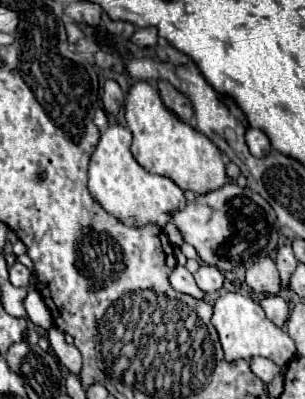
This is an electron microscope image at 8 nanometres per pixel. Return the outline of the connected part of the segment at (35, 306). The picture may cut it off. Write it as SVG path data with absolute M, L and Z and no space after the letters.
M35 289L29 291L26 300L24 300L24 306L26 306L28 318L30 318L36 326L40 326L40 328L44 328L44 330L50 328L52 316L50 316L50 310L46 308L46 304L44 304L42 295L38 290Z

